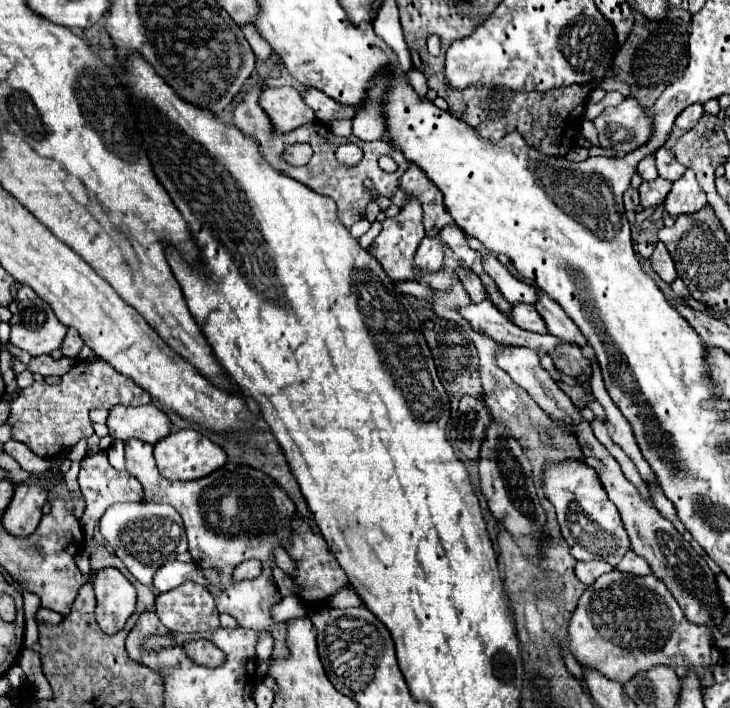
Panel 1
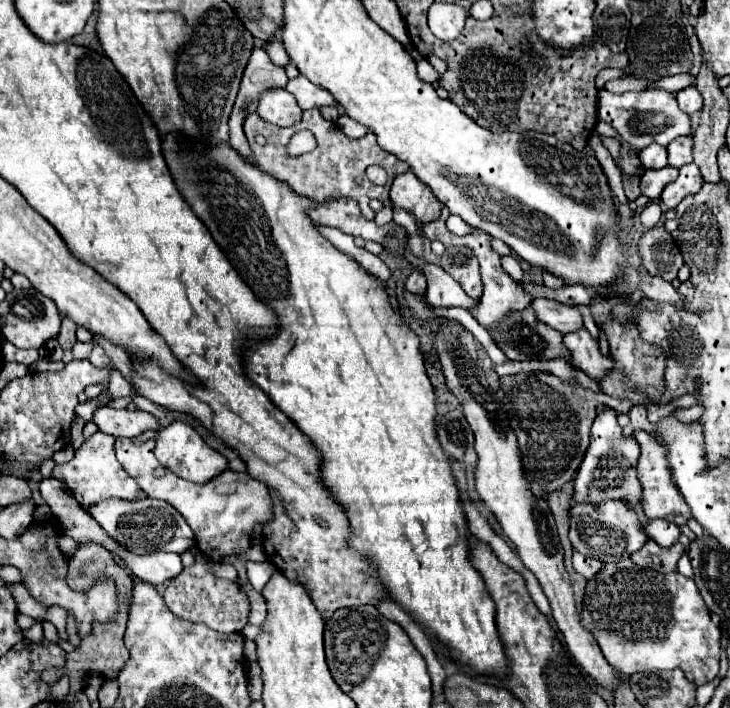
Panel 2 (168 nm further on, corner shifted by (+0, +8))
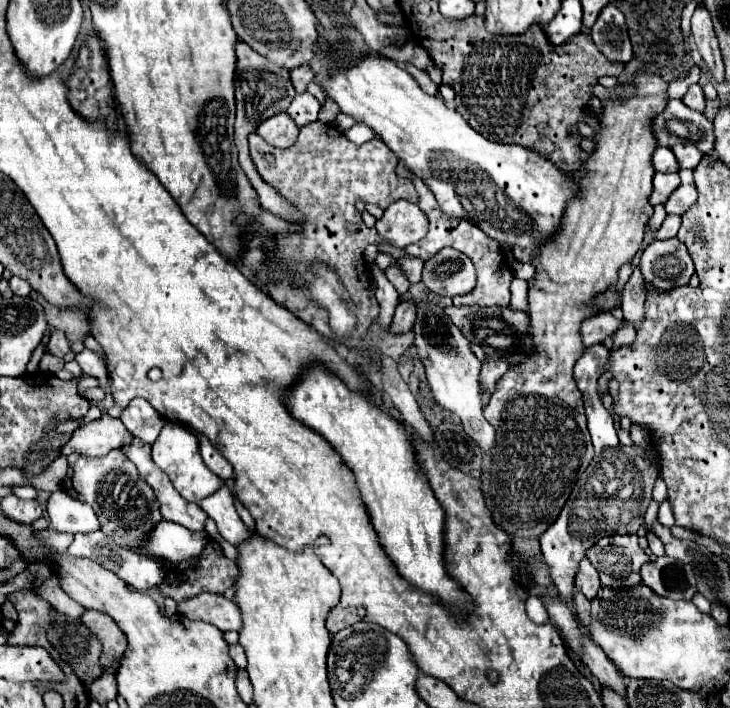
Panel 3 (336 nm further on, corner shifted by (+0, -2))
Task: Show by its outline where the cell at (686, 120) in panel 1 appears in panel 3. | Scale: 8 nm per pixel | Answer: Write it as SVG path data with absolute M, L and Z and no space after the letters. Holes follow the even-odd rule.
M693 84L693 86L689 86L687 94L683 96L683 102L685 102L689 108L693 108L693 110L699 110L699 112L703 112L703 110L705 110L705 96L703 96L703 90L701 90L701 86L699 86L699 84Z

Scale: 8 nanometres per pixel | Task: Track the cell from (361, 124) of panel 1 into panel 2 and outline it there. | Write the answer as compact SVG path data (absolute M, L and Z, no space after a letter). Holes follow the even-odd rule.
M339 120L337 124L339 124L339 128L341 128L349 138L361 138L361 136L365 136L365 134L369 132L367 128L363 128L361 124L357 124L355 120Z

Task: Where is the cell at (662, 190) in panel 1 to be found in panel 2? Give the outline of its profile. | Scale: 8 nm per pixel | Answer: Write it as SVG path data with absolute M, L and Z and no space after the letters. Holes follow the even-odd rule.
M665 166L661 170L645 170L643 178L641 178L641 194L647 196L649 200L659 200L663 188L673 182L679 176L677 168Z

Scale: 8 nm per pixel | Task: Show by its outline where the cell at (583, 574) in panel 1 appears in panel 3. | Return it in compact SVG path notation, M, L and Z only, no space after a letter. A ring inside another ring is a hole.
M587 558L581 560L581 568L579 568L579 574L577 574L577 588L585 594L587 600L593 600L597 596L597 590L601 588L599 574Z

